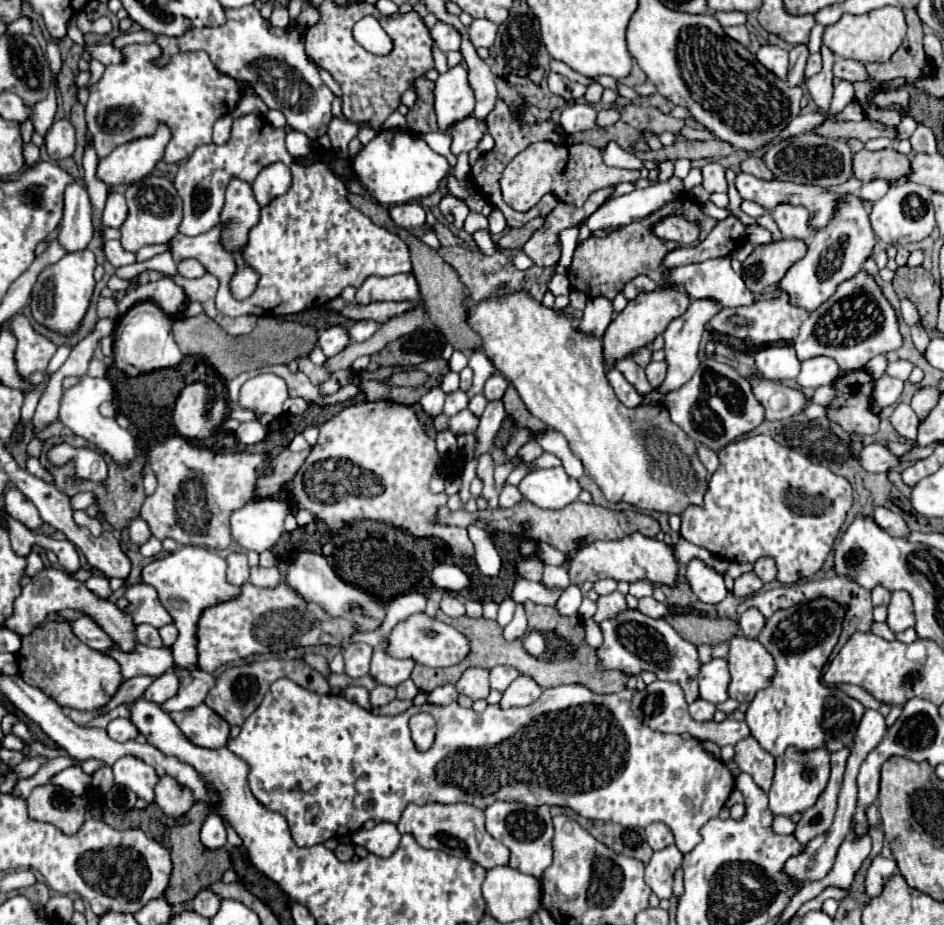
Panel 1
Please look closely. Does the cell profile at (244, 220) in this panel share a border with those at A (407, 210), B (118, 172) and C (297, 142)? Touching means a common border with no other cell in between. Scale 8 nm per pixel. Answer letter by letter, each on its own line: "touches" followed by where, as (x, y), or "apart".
A: apart
B: apart
C: apart

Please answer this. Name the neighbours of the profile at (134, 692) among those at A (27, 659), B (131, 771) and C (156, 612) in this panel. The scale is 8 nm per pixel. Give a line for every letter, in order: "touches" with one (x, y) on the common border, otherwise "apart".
A: touches (112, 696)
B: apart
C: apart

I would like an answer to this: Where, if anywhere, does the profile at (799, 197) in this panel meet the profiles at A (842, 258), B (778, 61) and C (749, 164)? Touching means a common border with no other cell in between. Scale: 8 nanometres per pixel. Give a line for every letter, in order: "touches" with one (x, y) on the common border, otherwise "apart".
A: touches (833, 213)
B: apart
C: touches (755, 176)

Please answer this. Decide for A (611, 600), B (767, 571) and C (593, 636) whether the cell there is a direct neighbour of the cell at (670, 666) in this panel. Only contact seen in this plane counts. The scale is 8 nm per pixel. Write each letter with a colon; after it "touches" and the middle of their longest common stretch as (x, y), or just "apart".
A: touches (615, 617)
B: apart
C: touches (602, 636)

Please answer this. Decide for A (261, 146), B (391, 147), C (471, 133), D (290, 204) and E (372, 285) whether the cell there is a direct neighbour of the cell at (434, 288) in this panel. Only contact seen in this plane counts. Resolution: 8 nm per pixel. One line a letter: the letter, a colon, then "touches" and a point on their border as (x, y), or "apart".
A: apart
B: touches (383, 205)
C: apart
D: touches (378, 224)
E: touches (417, 284)

